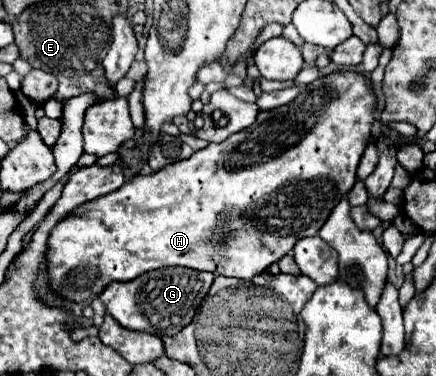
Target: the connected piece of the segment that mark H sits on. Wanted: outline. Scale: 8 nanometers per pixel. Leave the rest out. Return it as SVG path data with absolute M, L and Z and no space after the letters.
M335 71L327 77L319 77L313 83L307 85L307 89L303 89L295 101L279 107L279 109L271 109L271 111L259 111L257 121L243 129L241 133L235 133L231 137L227 137L223 143L209 143L205 149L195 151L187 161L179 161L173 163L169 167L163 167L157 173L151 175L137 175L133 179L129 179L121 189L99 197L95 201L89 201L85 205L79 207L79 211L71 213L67 219L63 219L49 235L49 243L47 243L47 265L49 265L49 275L51 275L51 287L53 291L57 291L59 295L63 295L65 299L73 299L73 301L87 301L93 295L99 295L109 283L113 281L129 281L139 277L145 271L151 269L159 269L159 267L167 267L167 265L181 265L181 267L189 267L195 271L209 271L213 275L225 275L225 277L237 277L237 279L253 279L255 275L263 273L269 265L277 263L281 257L285 257L287 253L291 253L291 249L295 247L295 243L303 237L313 237L319 233L319 229L323 227L323 223L327 221L331 209L349 193L349 189L355 185L357 179L357 165L367 149L367 145L371 143L371 127L373 121L377 117L379 109L377 109L377 95L373 91L371 81L357 71Z

